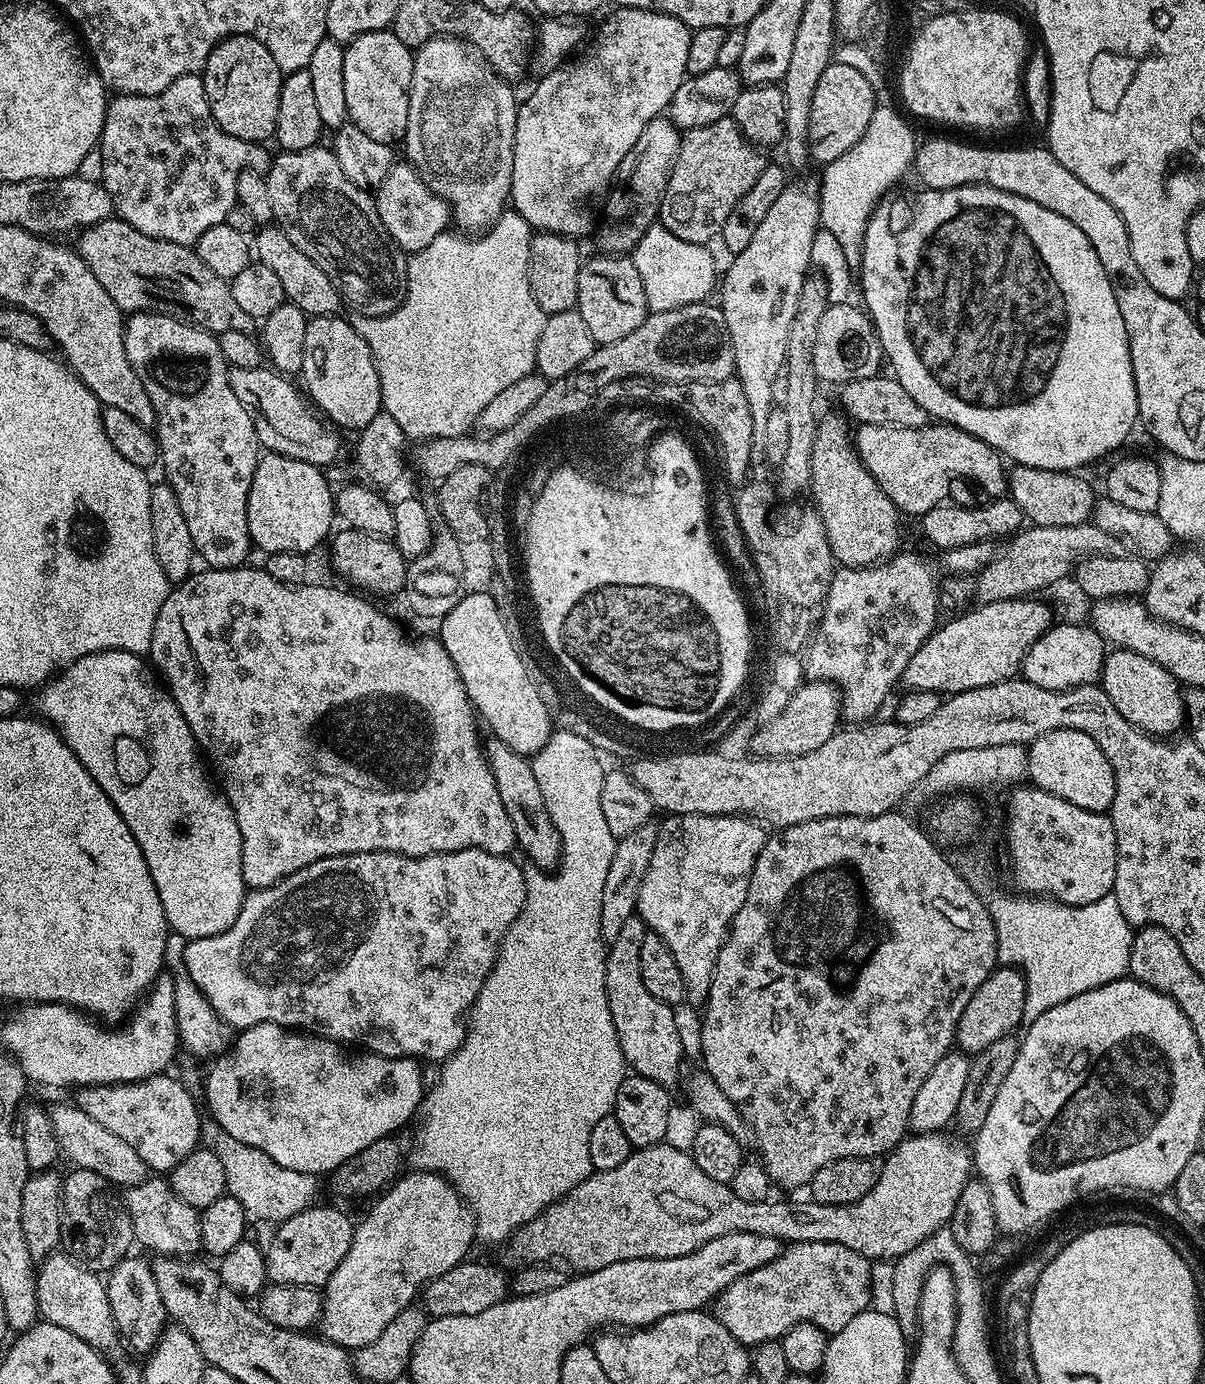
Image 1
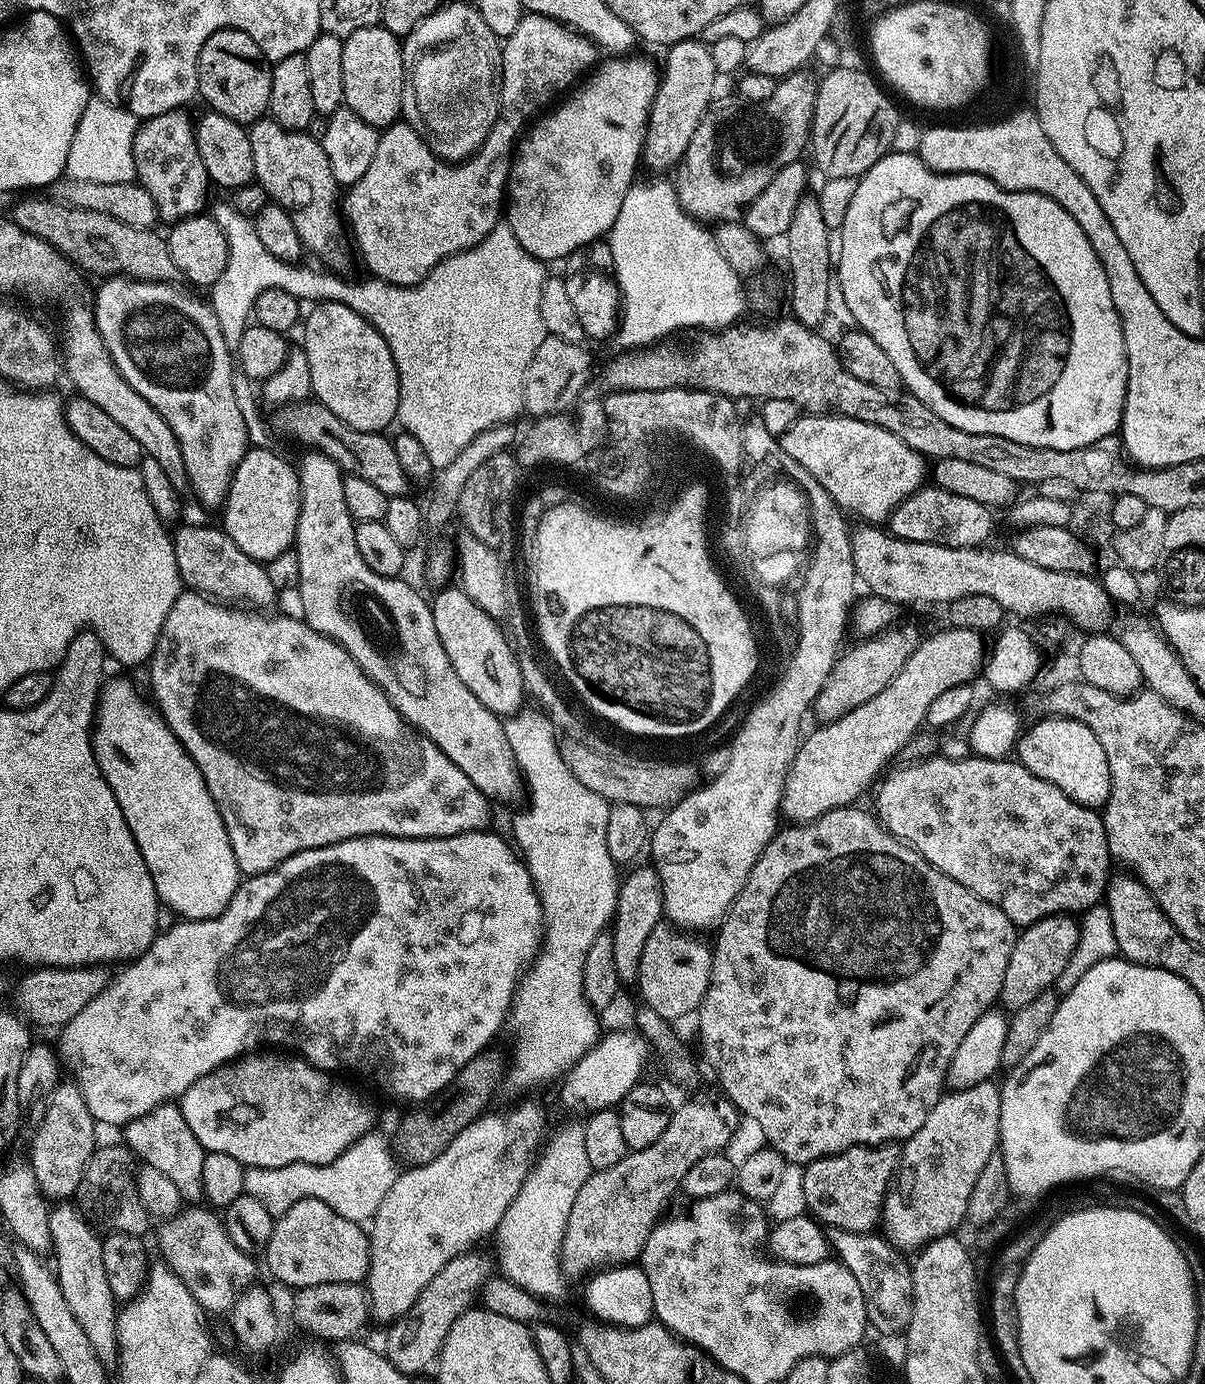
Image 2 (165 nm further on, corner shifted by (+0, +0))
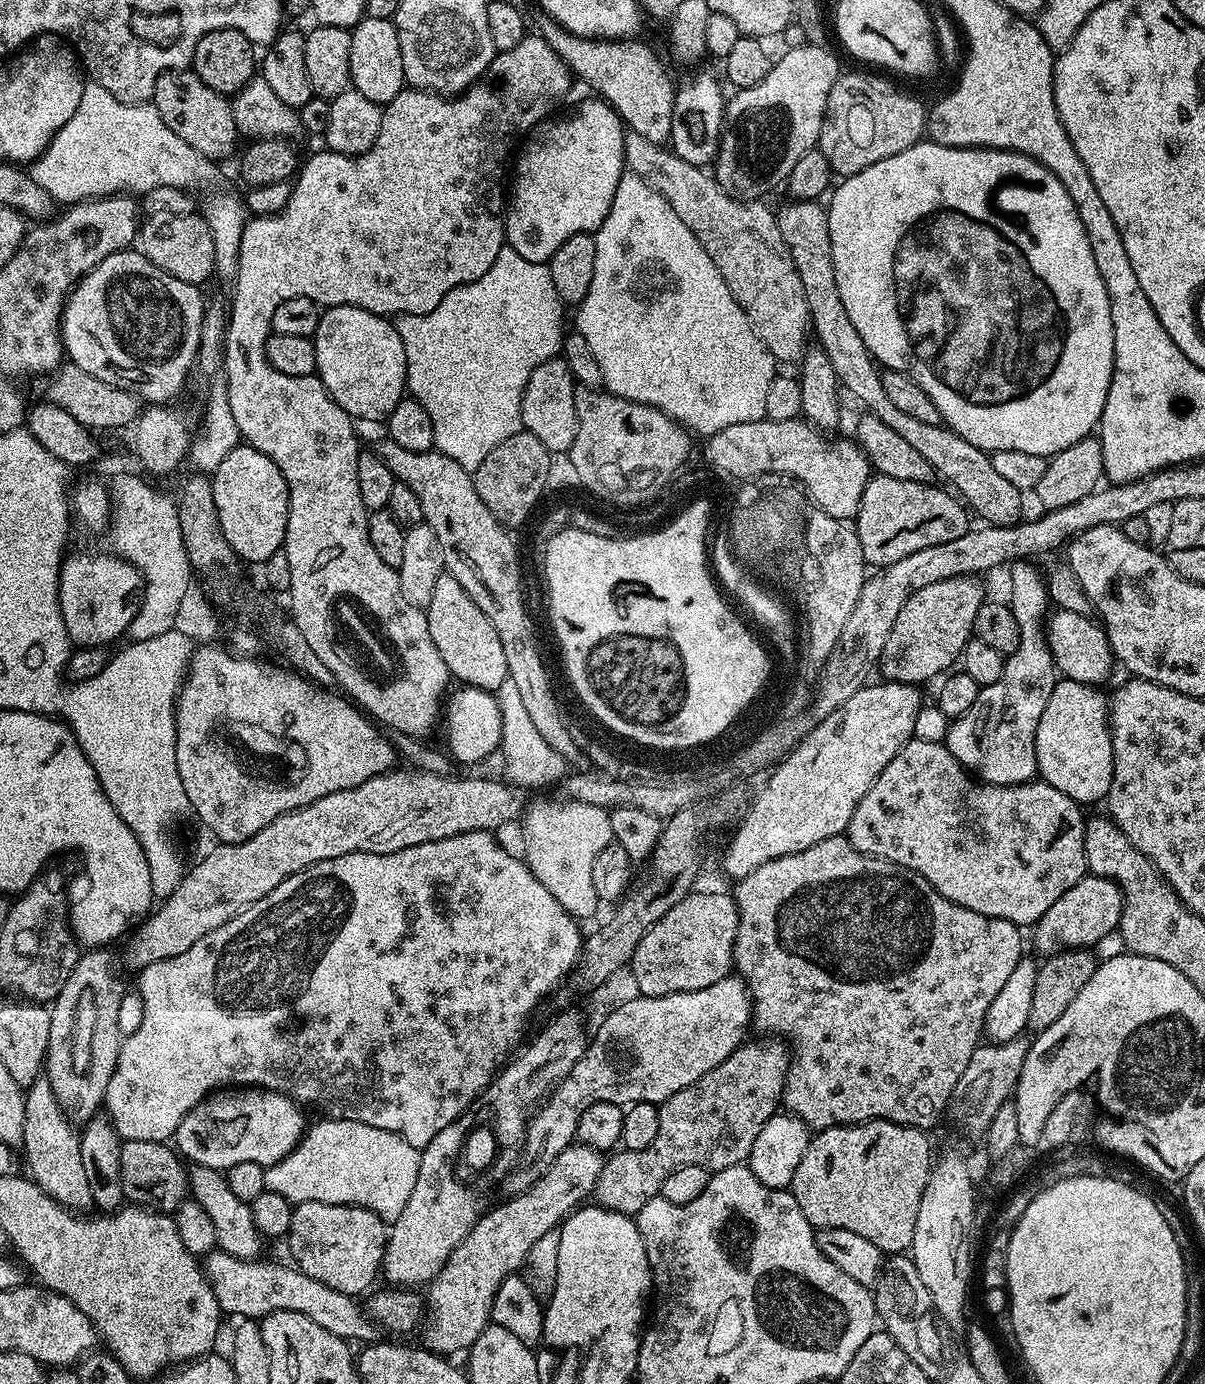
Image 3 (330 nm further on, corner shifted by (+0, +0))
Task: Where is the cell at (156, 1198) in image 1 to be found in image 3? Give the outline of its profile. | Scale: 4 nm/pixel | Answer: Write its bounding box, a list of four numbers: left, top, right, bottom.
[210,1258,377,1342]

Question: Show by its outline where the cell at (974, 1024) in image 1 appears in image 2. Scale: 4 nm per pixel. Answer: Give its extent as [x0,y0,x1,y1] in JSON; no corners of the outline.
[999,915,1080,1013]

